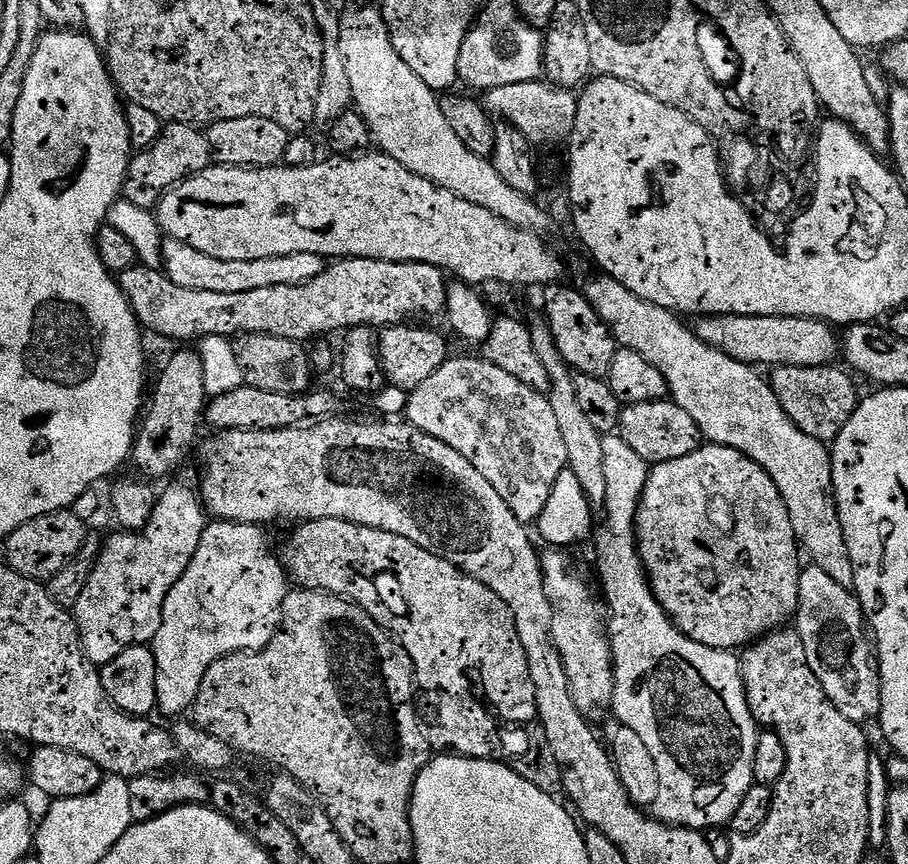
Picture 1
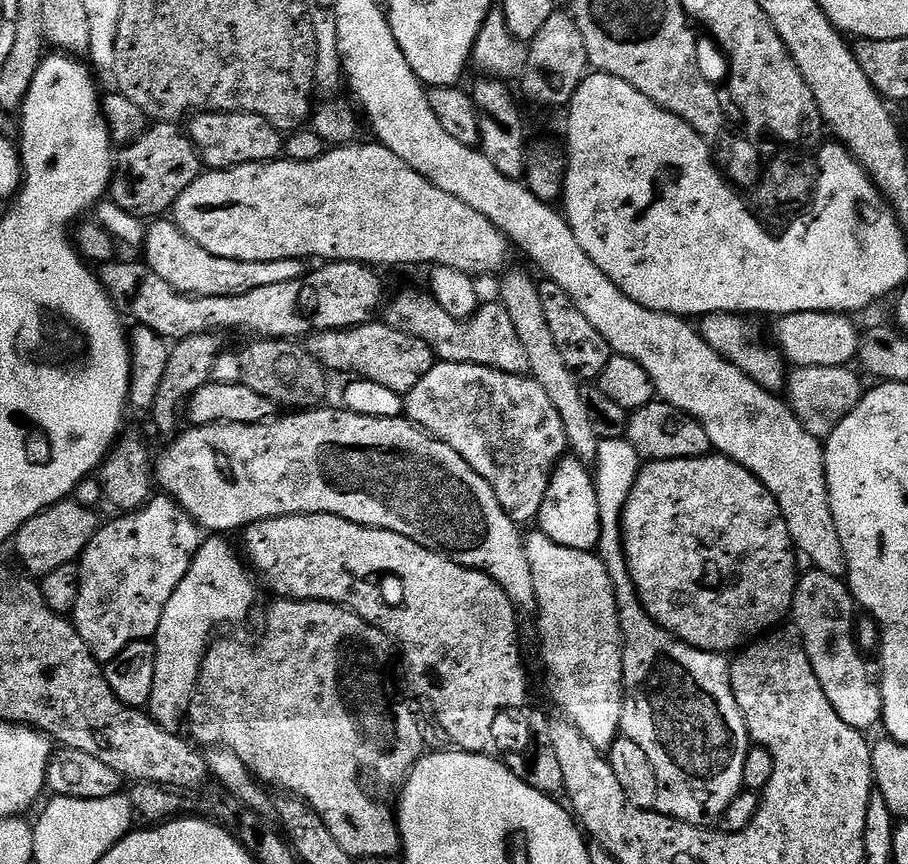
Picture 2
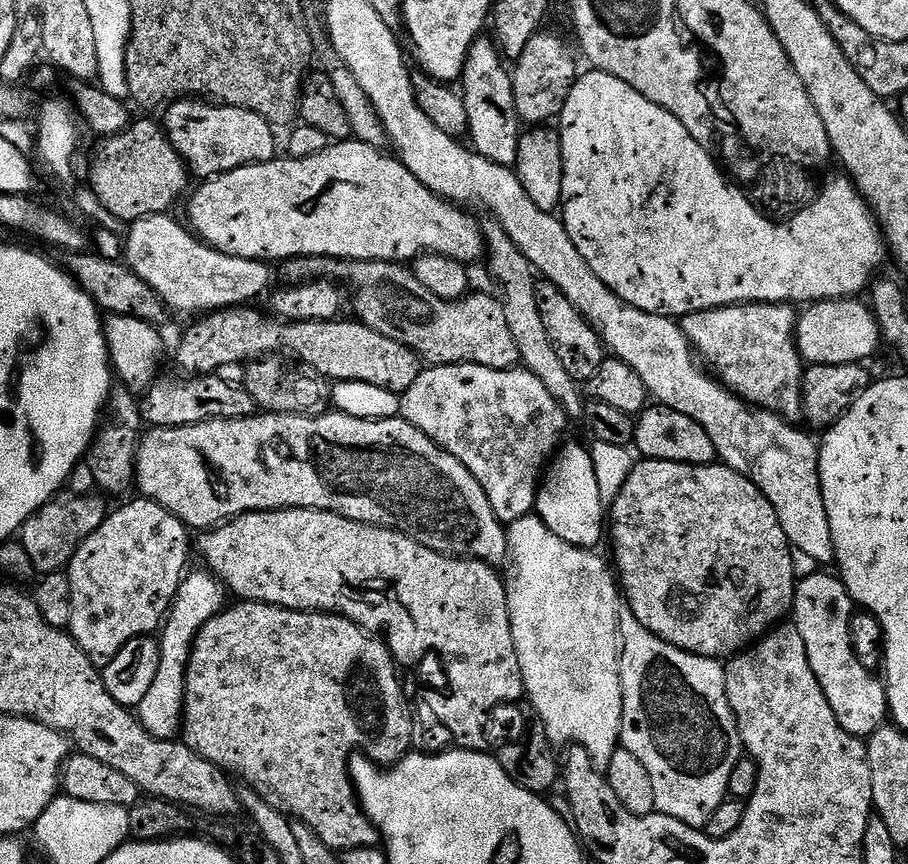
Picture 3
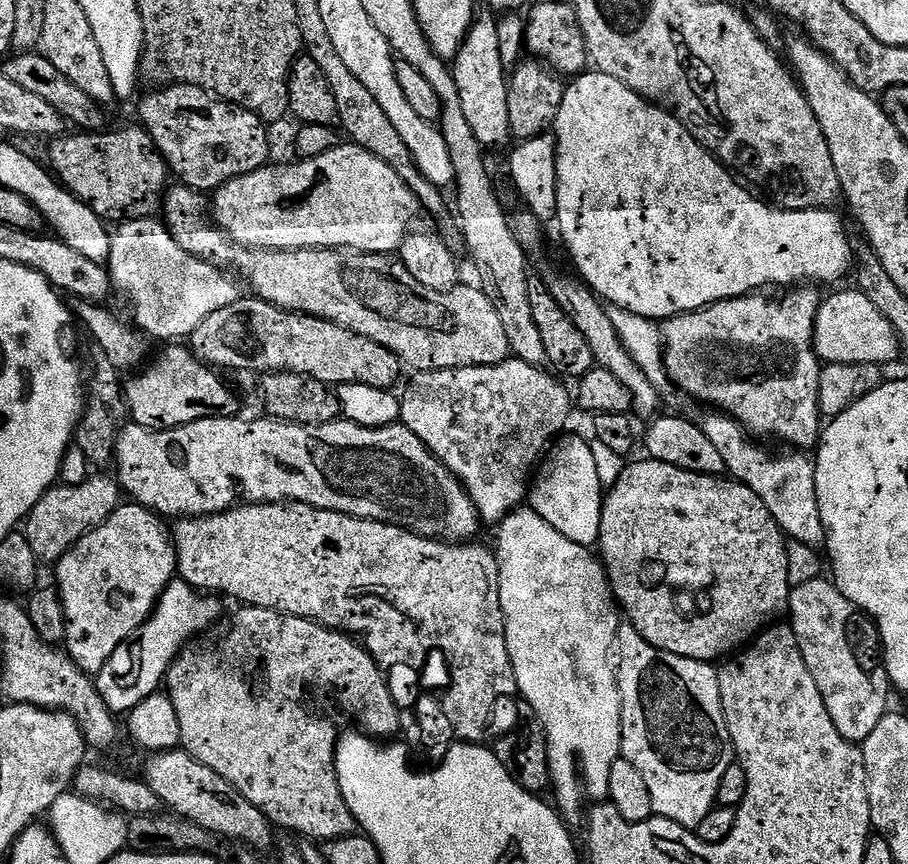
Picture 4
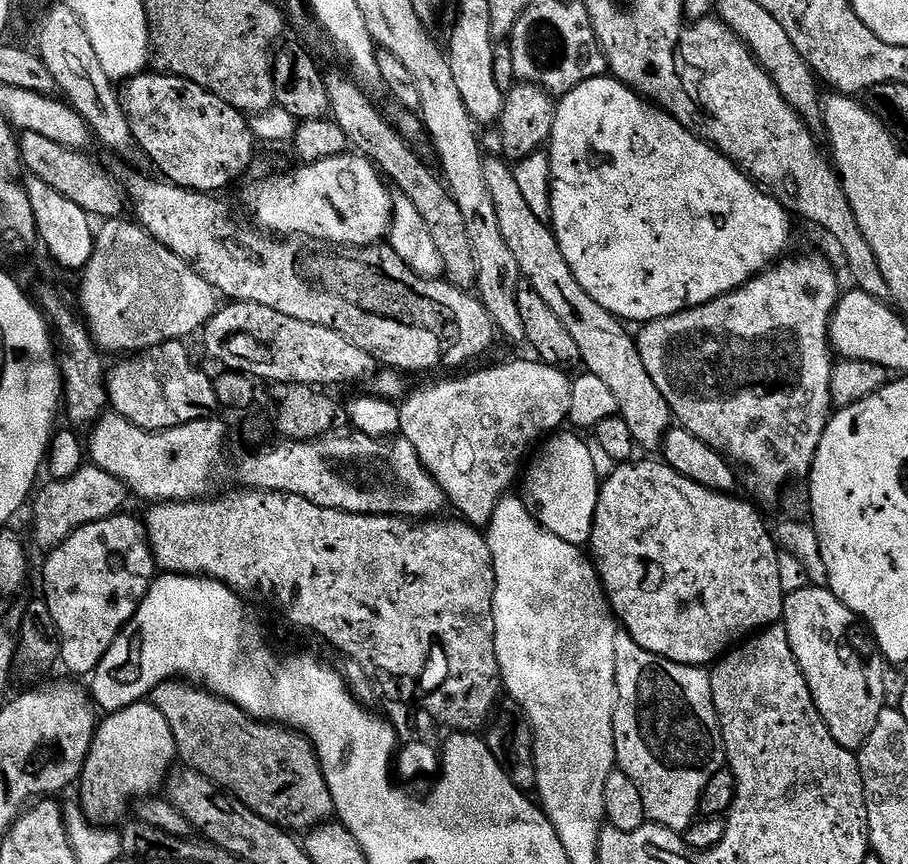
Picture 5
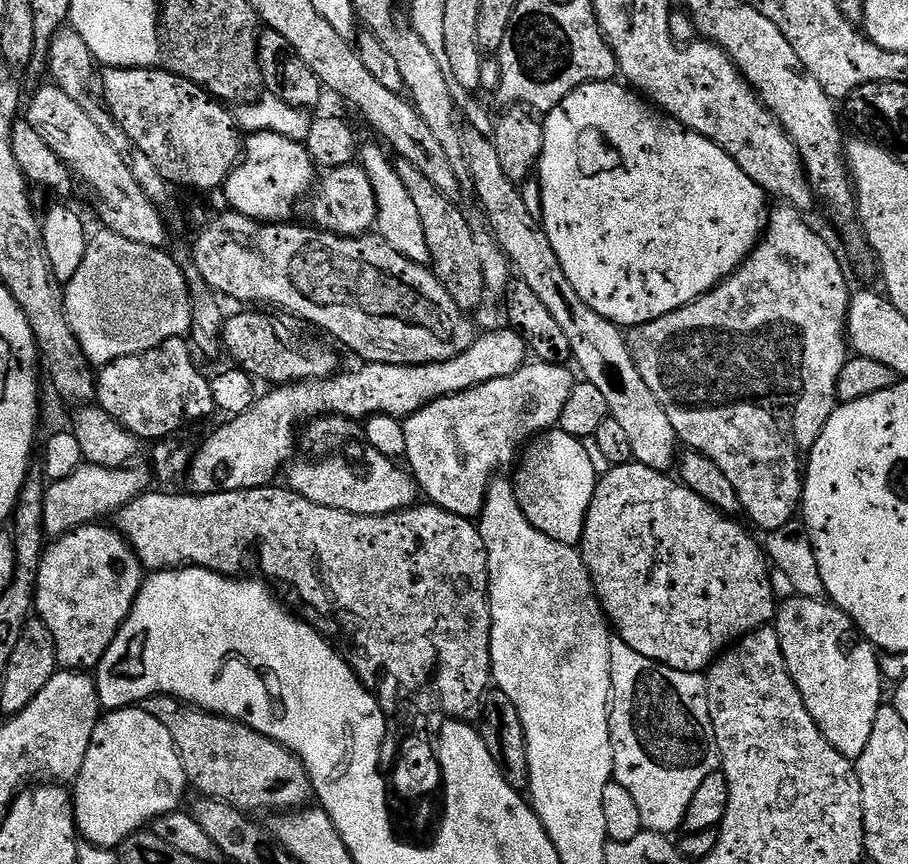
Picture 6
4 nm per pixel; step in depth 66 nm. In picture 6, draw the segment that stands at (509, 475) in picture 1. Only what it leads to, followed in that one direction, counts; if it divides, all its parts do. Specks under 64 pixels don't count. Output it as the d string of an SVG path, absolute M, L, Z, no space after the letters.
M525 362L514 374L506 374L504 378L494 378L465 392L438 398L407 417L403 421L406 434L404 456L417 489L423 495L425 492L431 503L450 514L479 517L484 508L488 483L512 459L512 463L517 459L518 453L533 437L549 431L559 421L564 403L570 398L574 387L571 371L571 367L562 364Z

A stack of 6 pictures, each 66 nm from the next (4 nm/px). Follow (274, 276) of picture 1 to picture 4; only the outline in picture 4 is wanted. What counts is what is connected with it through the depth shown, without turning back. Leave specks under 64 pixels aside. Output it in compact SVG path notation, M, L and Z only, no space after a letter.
M156 218L125 220L111 233L112 245L106 263L109 281L117 293L132 296L131 323L144 336L162 342L180 342L214 310L242 298L242 284L231 271L186 254L168 232L168 225Z

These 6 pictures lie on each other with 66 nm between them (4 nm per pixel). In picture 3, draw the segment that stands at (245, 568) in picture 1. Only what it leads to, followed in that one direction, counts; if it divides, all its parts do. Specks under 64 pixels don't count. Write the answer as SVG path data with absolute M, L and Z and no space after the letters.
M207 570L189 571L180 583L176 599L168 609L168 615L158 636L160 646L158 674L154 674L154 682L150 682L150 690L146 690L146 698L142 698L138 706L140 725L154 738L175 740L181 735L184 723L184 679L192 657L192 644L196 641L198 630L202 630L202 626L206 626L210 618L224 611L226 607L224 596L226 597L226 589L223 583Z

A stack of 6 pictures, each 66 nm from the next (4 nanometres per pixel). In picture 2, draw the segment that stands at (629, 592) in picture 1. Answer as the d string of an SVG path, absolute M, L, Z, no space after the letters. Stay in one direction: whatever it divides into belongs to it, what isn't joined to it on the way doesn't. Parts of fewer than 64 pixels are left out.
M626 438L623 440L601 440L598 446L598 454L594 461L594 479L596 481L596 493L598 494L598 514L600 515L600 546L598 555L606 566L610 578L616 584L616 604L620 608L620 630L622 633L622 643L624 646L624 700L621 702L620 732L630 742L634 742L650 758L650 766L654 766L654 778L658 778L658 802L655 811L661 812L664 816L673 816L676 820L681 820L687 824L697 826L712 826L719 821L721 814L734 802L734 798L744 788L742 770L746 766L746 754L750 747L746 722L742 718L742 710L738 710L738 702L734 698L734 690L730 682L730 664L719 652L703 652L686 642L682 642L676 636L671 636L665 628L660 628L646 614L646 610L640 604L640 597L636 594L636 587L632 584L632 579L628 573L628 559L624 556L624 541L620 531L620 518L624 513L626 502L630 498L630 490L634 490L634 482L638 478L642 467L642 457L634 450L634 446Z

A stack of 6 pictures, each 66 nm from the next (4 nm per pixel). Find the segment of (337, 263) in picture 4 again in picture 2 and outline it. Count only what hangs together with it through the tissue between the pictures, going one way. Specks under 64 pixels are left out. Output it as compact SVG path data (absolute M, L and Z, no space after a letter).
M427 291L400 292L391 300L392 297L383 305L383 323L389 324L394 330L402 330L402 334L410 334L426 342L431 346L433 357L437 361L446 364L477 364L511 376L523 376L528 372L526 349L503 304L485 303L465 322L450 318L450 314L446 314L446 310L442 310L442 306L438 306L436 299Z

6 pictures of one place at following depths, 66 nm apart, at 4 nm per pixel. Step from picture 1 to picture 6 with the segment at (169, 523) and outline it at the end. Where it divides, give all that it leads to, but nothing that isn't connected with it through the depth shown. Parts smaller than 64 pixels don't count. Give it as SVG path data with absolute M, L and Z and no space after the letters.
M100 522L84 524L65 536L55 537L45 547L42 566L38 570L34 612L53 636L56 662L64 670L95 669L106 654L110 642L114 642L118 630L126 622L146 579L146 569L140 565L140 559L111 527L108 529L104 526Z

